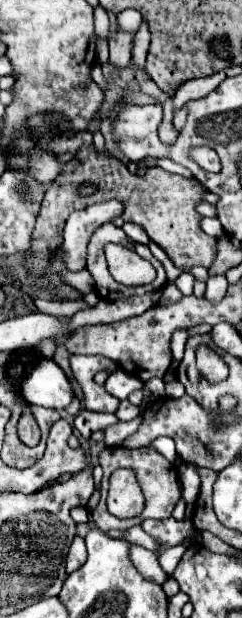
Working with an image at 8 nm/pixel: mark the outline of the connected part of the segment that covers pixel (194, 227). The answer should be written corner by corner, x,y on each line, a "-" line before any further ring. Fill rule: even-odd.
93,144
83,146
63,168
61,174
53,180
53,184
45,192
45,200
41,206
41,214
37,218
37,226
33,232
33,246
27,262
33,268
45,268
49,264
49,252
61,248
61,234
63,226
73,210
87,208
89,204
117,198
125,204
123,220
139,224
145,228
147,236
159,244
169,258
175,262
177,268
191,268
191,266
203,266
209,268
215,258
215,238
207,236
199,220
201,216
195,212
195,204
201,202
203,194
207,190
203,184
199,184
195,178
187,180
177,174
169,174
165,170
151,170
151,174
131,174
127,166
117,160
107,150
97,150
-
85,180
95,180
99,184
97,192
93,196
79,196
77,188

